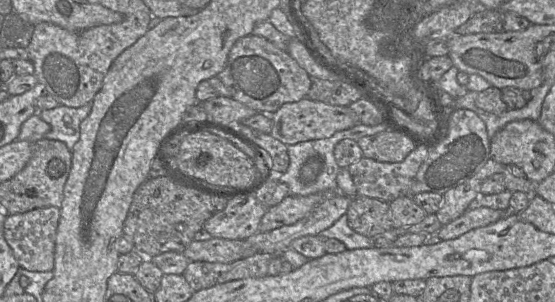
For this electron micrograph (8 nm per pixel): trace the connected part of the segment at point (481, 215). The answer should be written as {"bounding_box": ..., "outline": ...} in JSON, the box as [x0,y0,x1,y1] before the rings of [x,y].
{"bounding_box":[435,206,520,241],"outline":[[[480,206],[473,210],[466,210],[464,214],[457,219],[447,225],[443,225],[436,233],[435,238],[442,241],[455,239],[470,230],[493,224],[511,214],[518,213],[520,212],[514,212],[510,207],[506,210],[497,210]]]}

